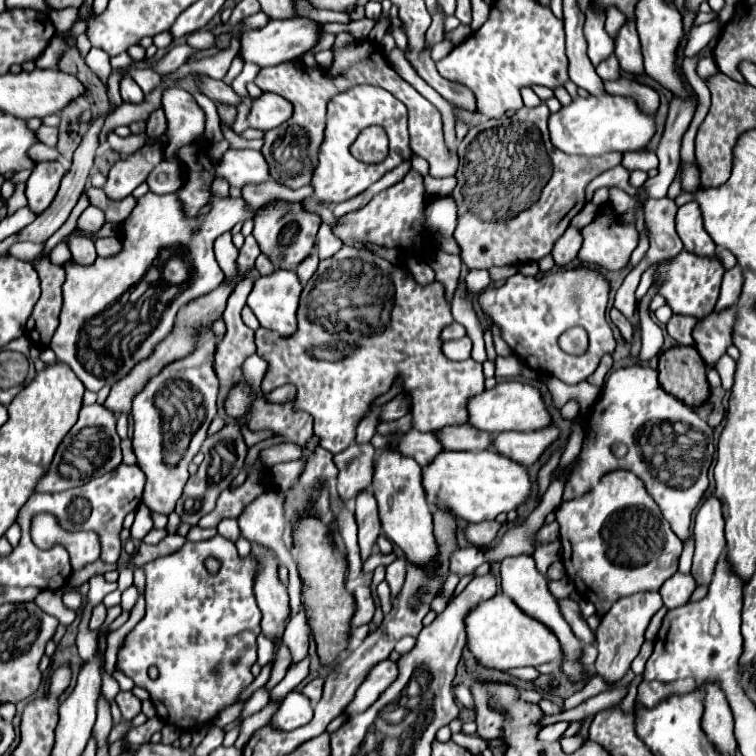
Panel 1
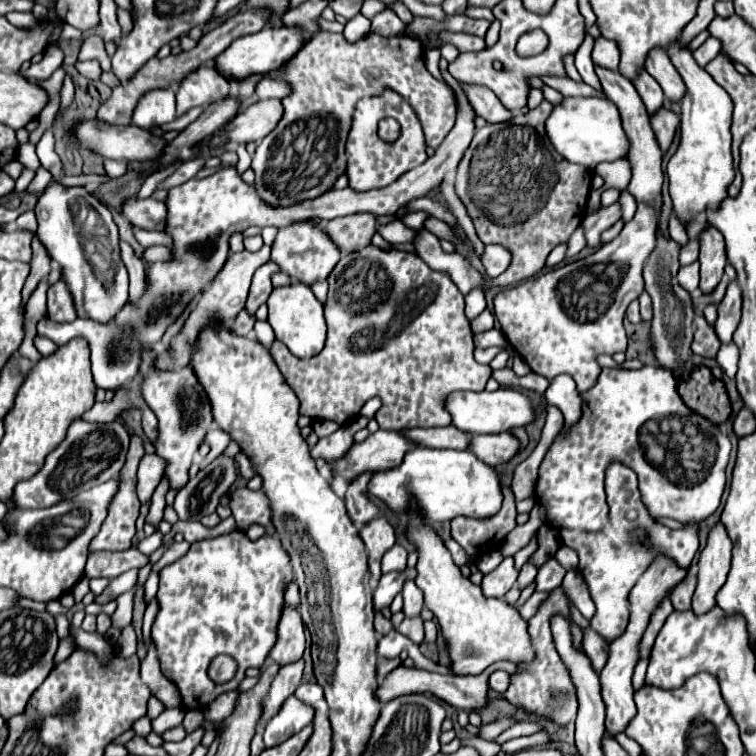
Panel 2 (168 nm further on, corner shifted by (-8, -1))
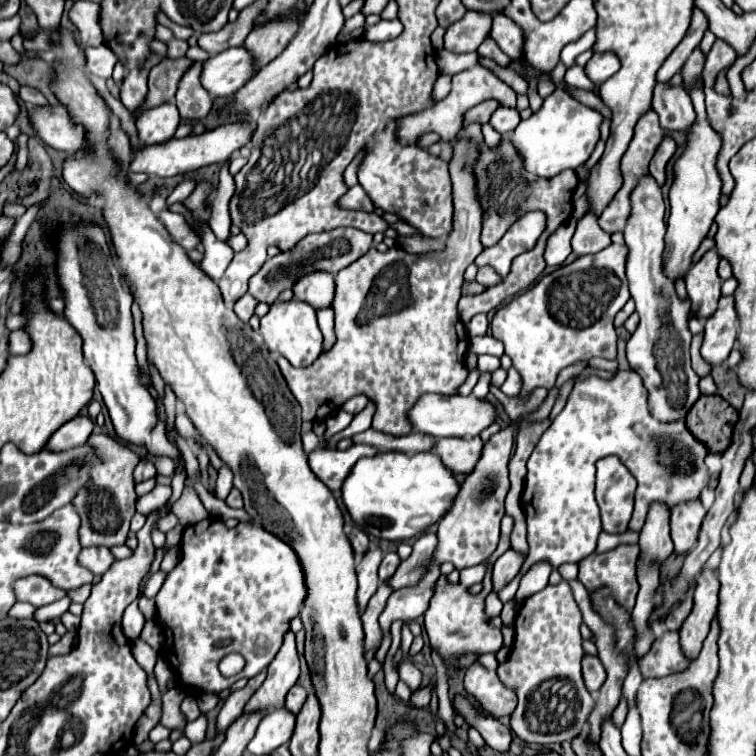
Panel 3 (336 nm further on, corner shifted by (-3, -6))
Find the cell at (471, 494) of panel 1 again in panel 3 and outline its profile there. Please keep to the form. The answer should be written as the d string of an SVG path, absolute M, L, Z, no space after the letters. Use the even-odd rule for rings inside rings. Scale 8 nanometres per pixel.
M380 452L374 458L356 462L342 486L342 500L354 524L366 534L386 540L408 540L436 524L452 508L456 492L460 492L460 480L456 472L442 464L436 452Z

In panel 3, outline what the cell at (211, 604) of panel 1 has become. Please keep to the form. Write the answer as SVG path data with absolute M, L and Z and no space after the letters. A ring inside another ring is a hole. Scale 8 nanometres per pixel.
M206 518L206 520L198 522L198 524L186 526L186 528L184 528L184 534L182 534L182 544L180 544L180 546L182 546L180 562L174 566L172 572L168 572L168 576L166 576L160 592L156 594L156 618L158 618L158 622L160 622L162 630L164 630L162 656L168 658L168 660L174 664L174 670L176 670L176 674L178 674L178 682L180 682L182 688L190 690L194 696L198 696L198 694L218 694L218 692L230 688L230 686L232 686L234 682L238 682L240 678L252 678L252 676L256 676L258 672L262 672L262 670L274 660L276 652L278 652L280 646L282 646L282 638L284 638L286 630L290 628L290 620L292 620L294 616L298 616L300 606L302 606L304 596L306 596L302 566L300 566L298 556L294 554L294 550L292 550L288 544L284 544L282 540L278 540L276 536L272 536L270 532L266 532L264 528L258 528L258 526L254 526L254 524L238 524L236 528L226 528L226 526L222 524L222 520L218 520L218 518ZM232 652L242 654L244 660L246 660L246 666L244 666L244 670L242 670L240 674L236 674L236 676L232 676L232 678L226 678L226 676L222 676L222 674L218 672L218 664L220 664L220 660L222 660L226 654L232 654Z

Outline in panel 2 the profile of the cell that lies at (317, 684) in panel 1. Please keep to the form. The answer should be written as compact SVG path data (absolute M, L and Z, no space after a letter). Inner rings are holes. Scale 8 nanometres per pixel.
M305 683L305 685L297 687L295 697L307 705L315 705L317 701L323 699L323 691L321 691L321 687L317 687L317 683Z

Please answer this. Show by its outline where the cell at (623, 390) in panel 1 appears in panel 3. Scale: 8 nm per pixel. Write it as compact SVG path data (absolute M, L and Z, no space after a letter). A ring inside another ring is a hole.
M620 372L614 380L592 376L572 388L564 410L542 434L528 460L522 504L532 552L521 567L522 576L534 562L550 560L558 568L564 562L580 562L596 550L602 522L595 499L595 464L598 458L610 454L618 456L638 480L630 530L644 526L652 502L660 500L672 510L676 504L698 500L706 488L708 466L704 458L708 448L688 432L682 420L676 420L676 424L652 420L648 390L636 372Z

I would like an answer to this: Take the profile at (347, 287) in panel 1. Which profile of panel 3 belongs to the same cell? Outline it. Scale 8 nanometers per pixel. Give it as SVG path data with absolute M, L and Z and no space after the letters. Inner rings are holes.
M462 136L462 140L454 146L454 156L450 162L450 176L454 186L454 220L444 252L424 252L424 256L412 256L398 246L390 248L386 254L370 248L360 260L352 262L348 268L342 268L334 276L336 296L332 300L332 308L336 314L336 344L328 352L322 352L316 362L306 368L294 368L286 358L278 358L280 372L290 392L302 406L302 420L326 420L332 412L340 410L346 400L364 394L376 406L376 430L404 436L412 432L412 426L408 424L408 408L416 404L416 398L428 392L452 396L458 394L458 388L466 382L468 368L464 366L464 354L468 350L468 334L460 322L456 304L462 296L460 288L464 282L464 272L484 248L480 244L482 210L478 206L472 176L476 158L478 148L466 136Z

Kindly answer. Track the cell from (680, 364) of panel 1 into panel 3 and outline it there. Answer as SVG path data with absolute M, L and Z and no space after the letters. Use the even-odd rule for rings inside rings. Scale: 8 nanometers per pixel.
M700 396L686 416L688 430L708 446L708 452L724 452L732 442L738 412L722 396Z

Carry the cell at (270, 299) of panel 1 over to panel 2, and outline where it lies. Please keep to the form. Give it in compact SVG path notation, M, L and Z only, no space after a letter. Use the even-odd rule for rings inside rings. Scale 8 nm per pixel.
M291 283L289 287L273 289L273 295L267 301L269 305L269 325L275 331L275 339L285 343L293 355L305 359L317 355L325 347L325 317L323 305L317 303L313 291L309 287L301 287L301 283Z

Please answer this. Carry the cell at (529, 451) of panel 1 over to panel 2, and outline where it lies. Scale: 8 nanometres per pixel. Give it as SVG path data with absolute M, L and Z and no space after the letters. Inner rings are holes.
M509 431L495 435L473 435L467 449L487 465L501 465L519 453L519 441Z

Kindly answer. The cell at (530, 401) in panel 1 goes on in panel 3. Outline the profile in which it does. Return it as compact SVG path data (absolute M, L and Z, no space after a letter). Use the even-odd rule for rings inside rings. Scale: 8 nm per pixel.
M424 394L414 408L410 410L410 422L416 432L424 432L436 438L458 436L472 438L478 436L484 428L496 422L496 408L488 400L480 400L476 396L440 396L440 394Z

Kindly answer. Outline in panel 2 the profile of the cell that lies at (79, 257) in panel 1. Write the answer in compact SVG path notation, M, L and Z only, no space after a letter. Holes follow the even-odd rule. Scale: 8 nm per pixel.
M51 183L35 205L35 217L39 225L37 237L45 245L51 261L59 263L61 279L65 281L73 297L77 315L83 319L93 319L97 323L113 321L115 313L121 311L121 307L127 303L129 279L127 279L127 269L121 261L119 233L117 233L117 225L113 221L111 211L101 201L97 201L91 193L87 193L83 187L63 187L59 183Z

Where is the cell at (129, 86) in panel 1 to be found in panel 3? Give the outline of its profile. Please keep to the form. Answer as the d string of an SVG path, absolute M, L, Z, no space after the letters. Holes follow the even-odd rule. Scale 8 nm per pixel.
M160 104L152 110L142 112L136 118L136 130L142 144L158 144L170 140L178 124L180 124L180 116L174 104Z

